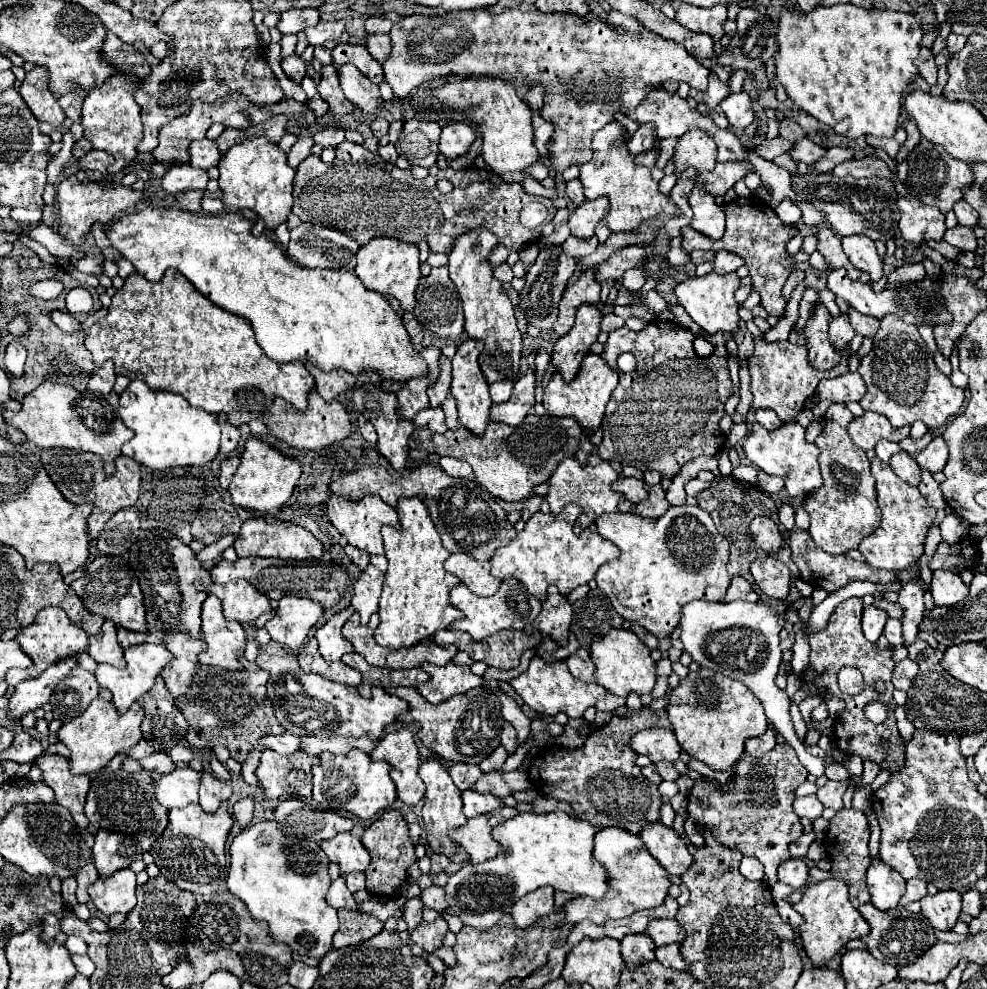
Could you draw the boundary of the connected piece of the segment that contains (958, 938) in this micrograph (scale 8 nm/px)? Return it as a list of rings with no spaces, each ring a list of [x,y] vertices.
[[[935,930],[935,935],[939,941],[948,943],[959,943],[968,939],[968,935],[957,934],[953,931]]]

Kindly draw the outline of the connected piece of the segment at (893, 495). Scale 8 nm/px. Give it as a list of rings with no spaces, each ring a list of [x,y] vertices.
[[[879,458],[871,460],[871,472],[875,476],[875,490],[877,490],[877,504],[881,510],[881,522],[879,526],[861,540],[859,552],[865,556],[865,562],[873,568],[893,570],[899,572],[905,566],[911,566],[921,554],[923,554],[923,542],[929,526],[935,520],[937,510],[927,504],[927,500],[921,496],[919,488],[909,486],[903,482],[889,464],[881,462]]]

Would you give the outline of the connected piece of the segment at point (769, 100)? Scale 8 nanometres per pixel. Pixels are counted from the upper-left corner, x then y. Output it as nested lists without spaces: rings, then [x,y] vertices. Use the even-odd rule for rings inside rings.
[[[767,88],[759,94],[757,102],[763,106],[763,108],[771,108],[771,110],[777,110],[779,108],[779,102],[775,98],[775,88]]]

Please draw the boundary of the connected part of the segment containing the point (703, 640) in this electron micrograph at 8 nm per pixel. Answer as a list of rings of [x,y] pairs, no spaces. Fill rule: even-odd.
[[[691,600],[687,606],[683,606],[681,616],[681,642],[683,650],[691,654],[691,658],[711,670],[719,670],[729,678],[741,680],[749,686],[749,690],[763,702],[765,714],[773,728],[793,746],[797,752],[801,764],[807,768],[809,774],[815,774],[817,778],[825,774],[825,758],[815,758],[807,752],[805,744],[797,738],[793,720],[789,714],[789,696],[785,690],[779,690],[775,686],[777,668],[781,664],[781,648],[779,648],[779,632],[783,630],[783,624],[779,618],[763,604],[755,602],[749,604],[745,600],[735,602],[707,602],[707,600]]]

